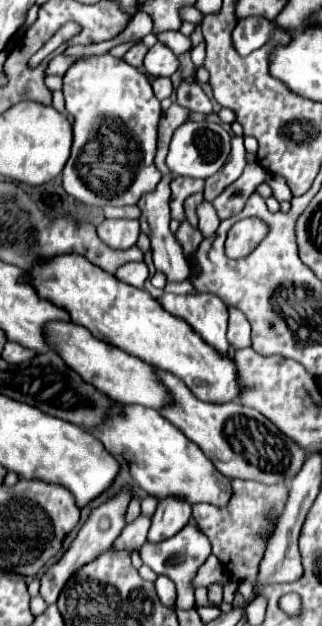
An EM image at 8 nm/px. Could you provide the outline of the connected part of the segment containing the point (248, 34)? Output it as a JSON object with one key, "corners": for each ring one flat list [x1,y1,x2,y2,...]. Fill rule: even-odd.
{"corners":[[244,18,238,20,234,30,232,30,232,44,236,48,238,54,248,56,250,52,258,50,260,46,264,46,272,34,272,22,264,20,264,18]]}

